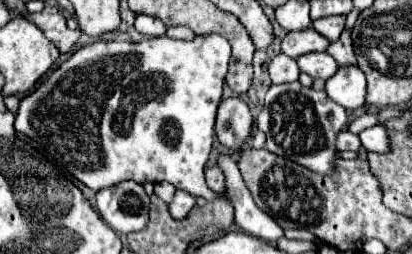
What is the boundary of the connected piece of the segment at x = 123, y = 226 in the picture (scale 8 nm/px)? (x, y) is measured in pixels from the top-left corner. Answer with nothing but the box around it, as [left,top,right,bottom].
[96,180,150,234]

